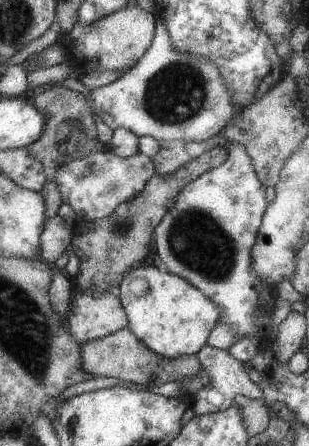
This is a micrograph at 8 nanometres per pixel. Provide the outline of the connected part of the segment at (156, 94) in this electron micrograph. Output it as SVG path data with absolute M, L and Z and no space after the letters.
M156 17L156 34L144 54L117 79L88 89L92 98L92 112L102 113L104 124L110 128L122 127L137 137L152 137L157 141L206 142L214 138L239 113L241 106L231 100L231 94L214 63L207 58L173 47L165 22Z

